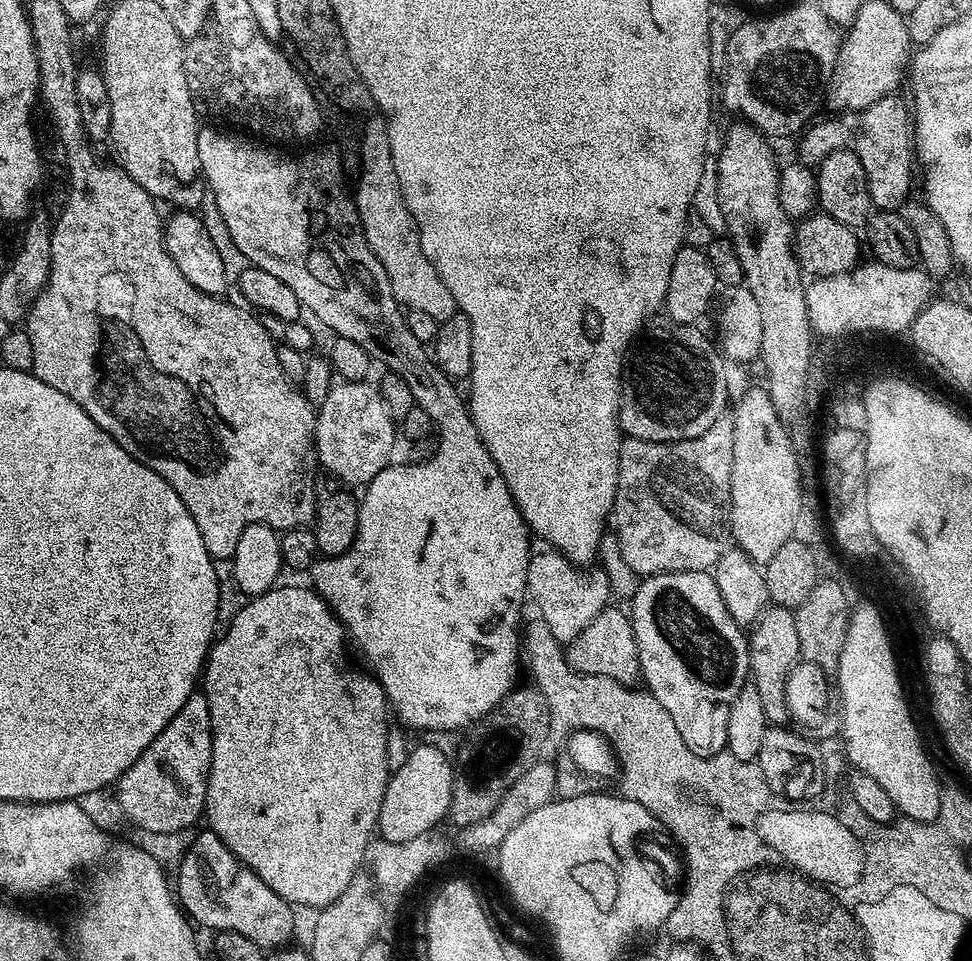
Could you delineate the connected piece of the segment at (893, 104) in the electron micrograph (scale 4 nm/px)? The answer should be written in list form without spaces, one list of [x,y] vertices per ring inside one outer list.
[[[893,94],[874,102],[874,106],[865,108],[859,113],[860,120],[854,124],[854,151],[862,162],[862,170],[866,170],[866,186],[870,190],[873,205],[880,210],[896,210],[905,200],[909,199],[912,188],[912,164],[914,168],[914,153],[916,151],[916,137],[914,135],[914,116],[899,100],[899,95]]]

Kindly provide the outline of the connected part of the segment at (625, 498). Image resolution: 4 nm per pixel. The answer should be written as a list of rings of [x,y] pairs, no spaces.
[[[731,415],[719,416],[706,430],[706,434],[698,434],[698,438],[679,440],[673,444],[666,442],[646,442],[645,440],[625,439],[620,446],[620,457],[618,458],[618,478],[616,482],[616,497],[612,503],[612,515],[610,517],[610,528],[616,531],[616,544],[620,547],[620,556],[624,564],[632,572],[637,572],[637,577],[647,578],[657,576],[663,572],[706,572],[715,569],[718,558],[722,558],[726,541],[730,536],[730,509],[732,499],[730,498],[730,470],[734,462],[734,422]]]

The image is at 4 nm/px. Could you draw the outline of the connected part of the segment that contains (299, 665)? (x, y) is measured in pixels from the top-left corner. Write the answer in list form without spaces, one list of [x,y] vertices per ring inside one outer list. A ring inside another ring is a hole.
[[[273,586],[261,596],[251,597],[244,608],[223,629],[222,635],[208,650],[202,673],[202,691],[210,706],[212,719],[212,761],[208,775],[208,789],[204,803],[207,827],[242,861],[249,870],[258,874],[274,894],[293,906],[319,910],[334,902],[357,876],[361,861],[361,848],[373,839],[380,822],[382,798],[390,775],[386,762],[386,736],[390,708],[384,692],[367,671],[359,672],[348,661],[344,625],[337,620],[327,602],[311,587],[280,588]]]

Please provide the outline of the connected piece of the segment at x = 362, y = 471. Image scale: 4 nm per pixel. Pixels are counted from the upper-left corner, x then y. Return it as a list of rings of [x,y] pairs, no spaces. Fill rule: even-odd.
[[[341,381],[331,385],[324,404],[316,412],[316,459],[319,467],[323,471],[325,468],[330,475],[337,476],[344,486],[366,486],[381,470],[389,467],[396,436],[398,440],[397,425],[390,418],[379,389],[365,381]]]

